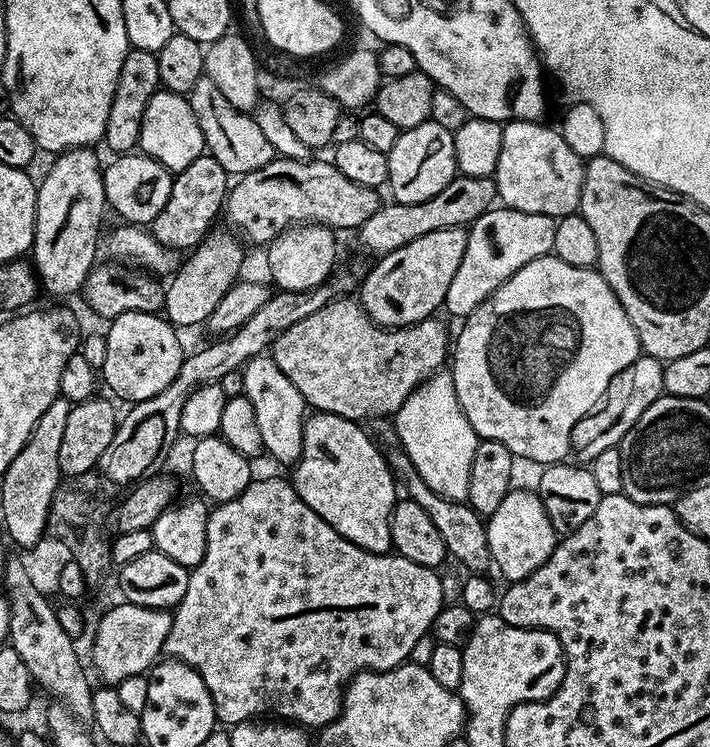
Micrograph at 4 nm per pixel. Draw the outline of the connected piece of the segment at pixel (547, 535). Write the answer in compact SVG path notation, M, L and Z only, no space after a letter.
M520 486L513 487L512 491L502 498L498 510L487 517L488 545L492 555L493 565L505 576L505 581L515 582L525 580L550 554L556 549L558 537L550 518L546 514L546 506L542 506L539 495L535 491L527 492Z

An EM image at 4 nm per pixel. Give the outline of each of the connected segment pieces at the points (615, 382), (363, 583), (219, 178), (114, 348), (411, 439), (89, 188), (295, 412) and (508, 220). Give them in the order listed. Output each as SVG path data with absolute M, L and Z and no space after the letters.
M642 354L637 360L630 362L626 370L614 374L599 407L582 417L574 426L572 448L576 450L580 448L579 459L590 462L598 454L602 454L602 450L617 447L621 438L630 430L630 426L634 426L634 422L642 418L642 410L646 410L650 402L663 395L665 395L664 364L654 356Z
M268 476L265 480L256 478L242 494L238 494L238 498L217 504L209 511L206 554L202 562L198 562L198 566L189 571L186 594L172 612L172 625L164 643L163 655L167 659L189 664L198 670L198 674L202 674L202 682L206 682L206 690L210 690L216 707L216 719L221 725L233 726L257 718L283 718L300 726L309 724L313 730L319 730L340 715L348 681L359 672L385 672L405 663L411 657L418 638L431 633L434 618L445 603L444 582L437 569L418 566L418 562L410 562L410 558L387 552L367 552L354 546L354 542L342 538L338 530L318 518L318 514L314 514L314 510L310 510L310 506L298 498L295 488L287 479L279 480L276 476Z
M202 155L194 158L186 170L175 173L170 186L170 198L166 198L166 206L158 210L158 218L154 218L150 231L154 239L162 242L162 246L170 246L177 250L193 250L203 242L205 236L213 229L216 216L221 215L224 198L228 194L230 177L218 158Z
M127 312L121 316L115 316L110 321L106 328L108 341L102 380L103 383L104 380L108 383L109 390L113 392L111 395L117 401L128 400L127 402L137 404L146 398L154 398L154 394L162 394L162 390L166 390L166 386L174 382L186 355L185 349L180 349L180 340L176 334L178 334L177 329L164 316L154 312Z
M451 371L435 372L429 380L417 386L396 411L394 423L395 439L403 446L410 462L414 462L414 470L418 470L422 482L442 498L467 501L470 466L481 439L458 402Z
M89 146L59 153L36 190L36 225L30 260L43 291L52 296L79 293L98 260L96 239L100 236L100 219L106 213L106 201L104 168L96 151Z
M268 354L255 356L244 365L242 371L244 396L250 398L250 406L254 406L254 414L258 417L264 452L280 464L295 465L302 454L302 430L306 419L306 405L302 394L298 394L298 386L282 374L275 359Z
M493 206L483 212L467 229L466 254L462 254L462 262L454 273L454 279L450 281L450 290L446 290L443 311L467 318L519 268L552 252L555 229L556 220L546 214L526 214L522 210L503 206Z

